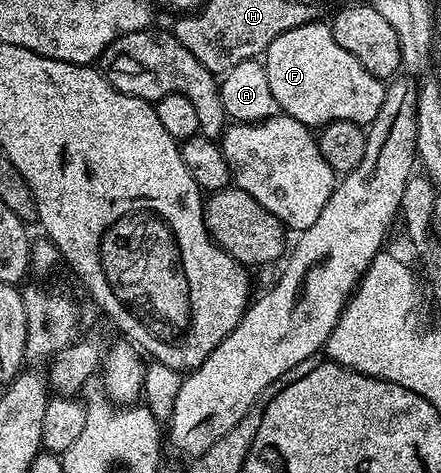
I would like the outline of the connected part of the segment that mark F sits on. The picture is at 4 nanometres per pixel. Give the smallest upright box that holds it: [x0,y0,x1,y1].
[264,20,387,127]

